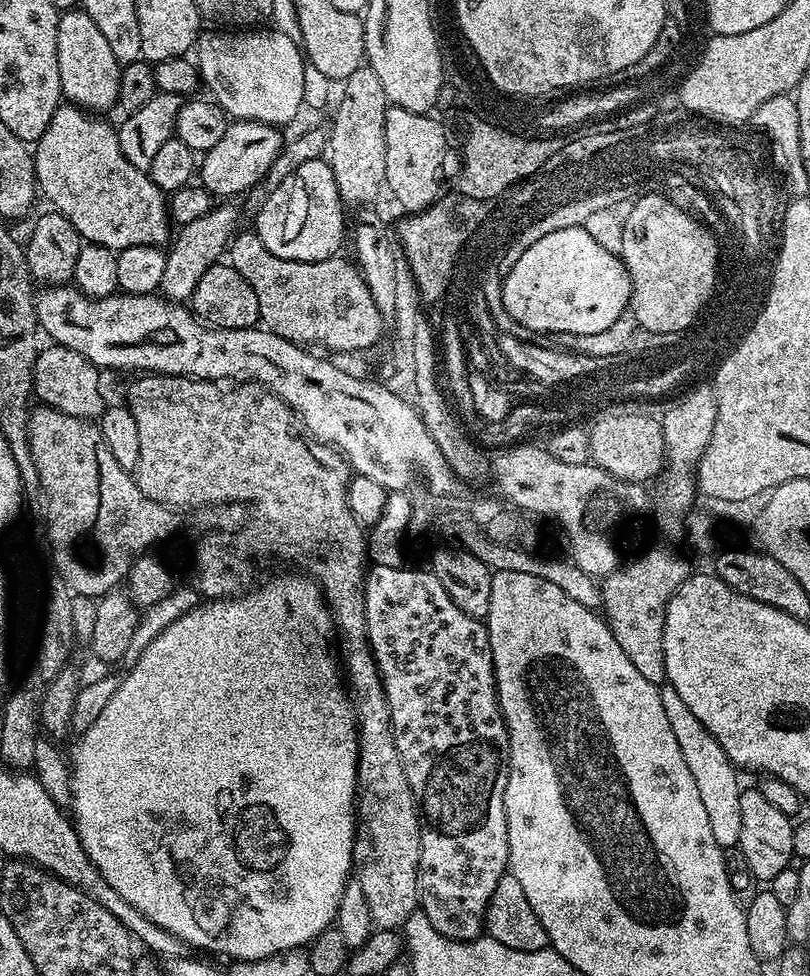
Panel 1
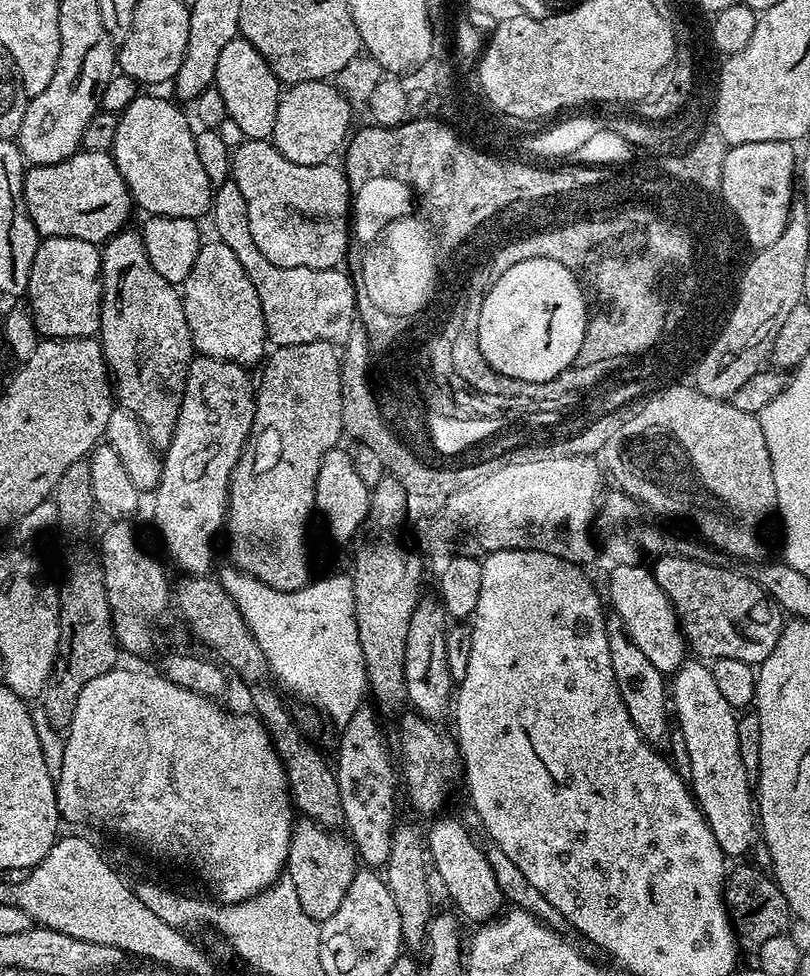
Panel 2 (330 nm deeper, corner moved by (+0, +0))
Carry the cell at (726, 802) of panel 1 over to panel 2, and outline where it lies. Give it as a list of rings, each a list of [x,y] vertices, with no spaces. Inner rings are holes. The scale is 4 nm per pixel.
[[[696,658],[681,664],[671,677],[670,704],[674,709],[675,723],[676,720],[680,723],[680,736],[684,739],[684,752],[688,755],[688,768],[692,771],[690,787],[696,803],[703,810],[706,822],[714,838],[718,838],[718,846],[723,850],[725,857],[744,856],[758,844],[758,812],[754,807],[753,781],[746,766],[742,766],[742,758],[738,754],[737,713],[718,691],[718,682],[714,682],[711,667]]]

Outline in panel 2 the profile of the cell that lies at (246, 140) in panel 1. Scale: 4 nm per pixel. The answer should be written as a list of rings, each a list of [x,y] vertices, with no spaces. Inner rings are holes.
[[[138,94],[134,102],[119,113],[118,134],[110,155],[116,161],[137,209],[145,208],[145,213],[153,216],[196,220],[211,209],[214,185],[206,178],[206,170],[202,170],[193,125],[190,120],[188,125],[179,108],[181,105],[176,104],[160,96]]]

